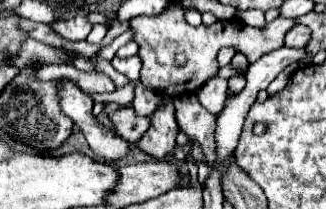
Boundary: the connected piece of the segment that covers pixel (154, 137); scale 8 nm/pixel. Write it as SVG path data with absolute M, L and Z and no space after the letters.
M168 101L166 107L158 109L152 115L150 129L136 145L154 159L162 159L176 147L176 135L178 135L178 125L174 119L174 105L172 101Z

